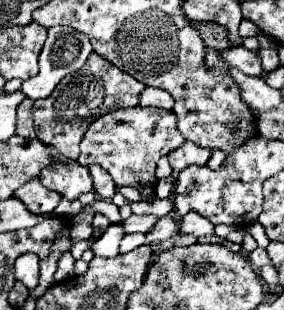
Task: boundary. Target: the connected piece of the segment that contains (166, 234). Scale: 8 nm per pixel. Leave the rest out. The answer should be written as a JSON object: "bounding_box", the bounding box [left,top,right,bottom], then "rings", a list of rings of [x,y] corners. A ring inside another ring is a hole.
{"bounding_box":[147,214,179,244],"rings":[[[167,214],[163,216],[155,228],[147,234],[147,244],[153,244],[153,242],[161,242],[161,240],[167,240],[171,236],[179,234],[179,222],[173,218],[173,214]]]}

